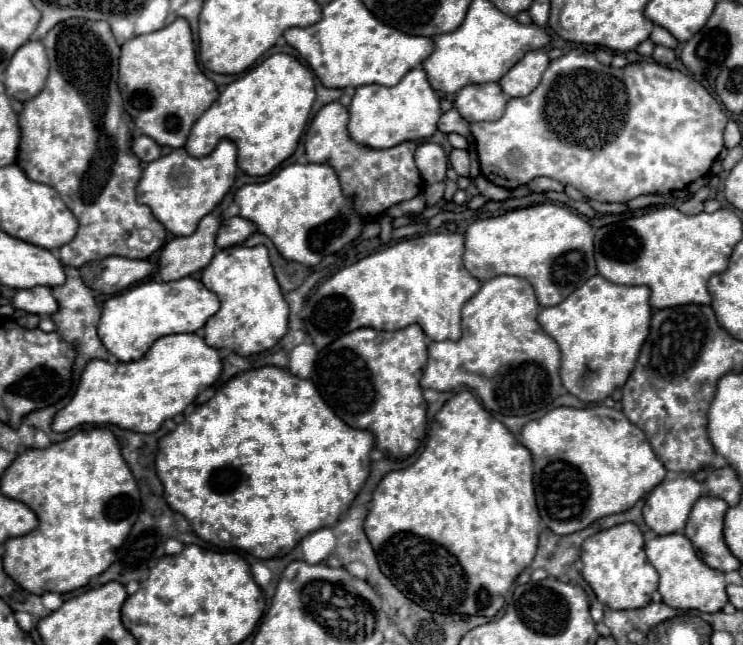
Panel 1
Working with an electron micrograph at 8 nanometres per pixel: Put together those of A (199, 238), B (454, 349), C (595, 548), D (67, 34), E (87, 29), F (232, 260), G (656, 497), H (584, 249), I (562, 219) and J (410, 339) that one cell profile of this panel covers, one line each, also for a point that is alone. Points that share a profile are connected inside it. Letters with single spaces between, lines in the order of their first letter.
A
B
C
D E
F
G
H I
J

